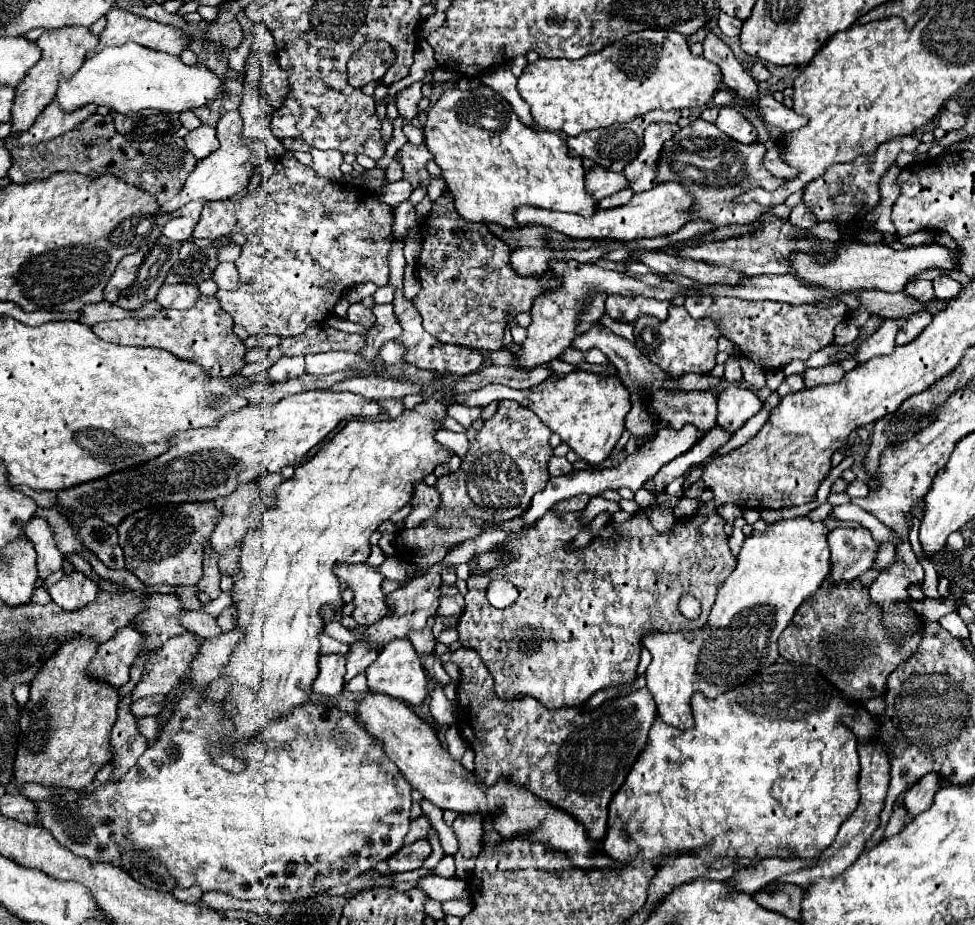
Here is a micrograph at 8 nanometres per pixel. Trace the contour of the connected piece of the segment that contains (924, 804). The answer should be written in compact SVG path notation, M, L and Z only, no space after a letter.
M927 773L923 775L923 779L919 779L905 797L905 807L911 815L919 815L925 809L929 809L929 805L933 803L933 797L937 793L937 789L941 787L941 777L937 777L935 773Z

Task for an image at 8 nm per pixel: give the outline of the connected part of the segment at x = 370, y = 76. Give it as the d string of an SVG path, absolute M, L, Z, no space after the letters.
M369 41L347 63L349 69L349 85L363 87L371 81L379 81L385 71L393 65L394 49L385 41Z

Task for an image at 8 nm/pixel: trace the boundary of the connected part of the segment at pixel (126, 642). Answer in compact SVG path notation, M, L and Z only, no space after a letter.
M127 625L125 629L119 629L109 641L101 643L97 649L97 657L93 657L93 665L89 665L89 671L105 679L113 689L119 689L129 681L129 669L143 645L143 635Z

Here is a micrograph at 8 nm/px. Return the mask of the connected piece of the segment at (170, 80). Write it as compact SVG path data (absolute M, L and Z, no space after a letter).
M137 43L107 47L89 57L73 79L61 79L57 101L61 109L75 111L87 103L105 105L117 113L139 113L143 109L181 113L203 107L225 97L223 81L207 67L185 65L179 57L161 53Z

